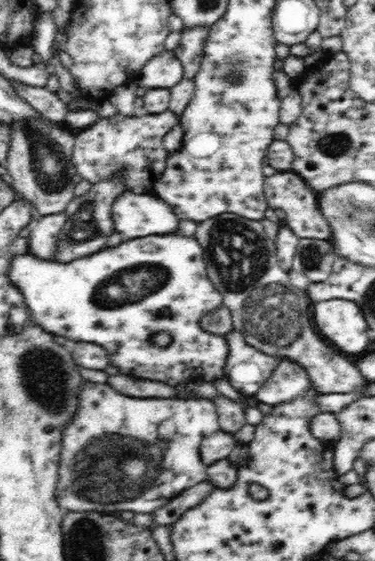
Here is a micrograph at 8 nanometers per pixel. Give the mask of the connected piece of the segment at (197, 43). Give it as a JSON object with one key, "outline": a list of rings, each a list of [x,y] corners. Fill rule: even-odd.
{"outline":[[[197,26],[181,30],[179,45],[173,50],[183,67],[183,80],[193,80],[201,66],[203,49],[210,26]]]}

